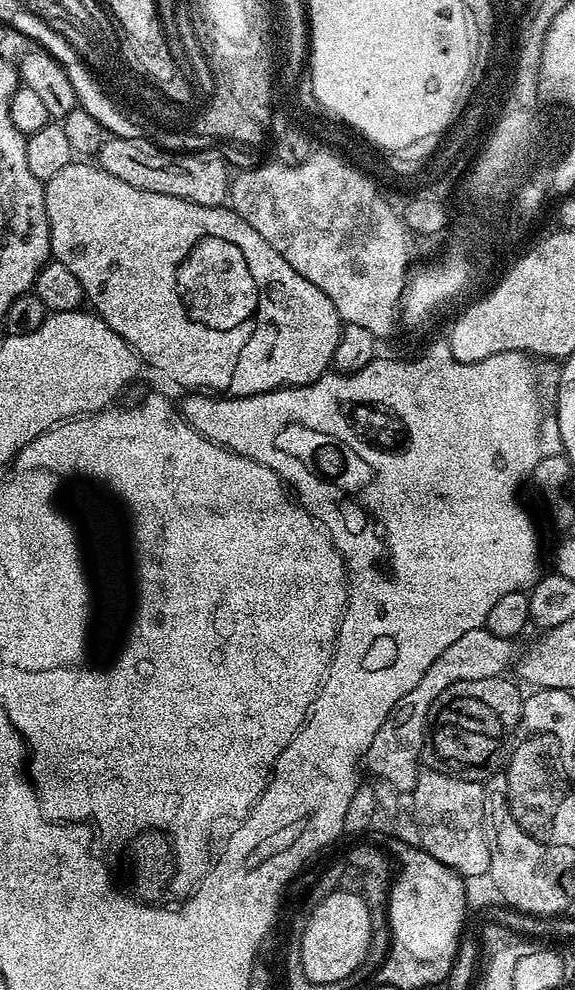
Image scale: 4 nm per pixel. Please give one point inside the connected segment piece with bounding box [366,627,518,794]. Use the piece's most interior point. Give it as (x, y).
(396, 754)

